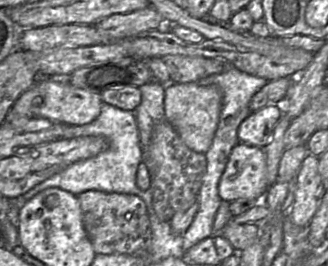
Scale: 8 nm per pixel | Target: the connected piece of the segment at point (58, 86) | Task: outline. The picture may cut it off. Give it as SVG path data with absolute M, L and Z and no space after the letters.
M68 77L40 78L33 84L41 98L37 116L67 125L84 125L95 120L101 111L102 99L97 93L73 86Z

